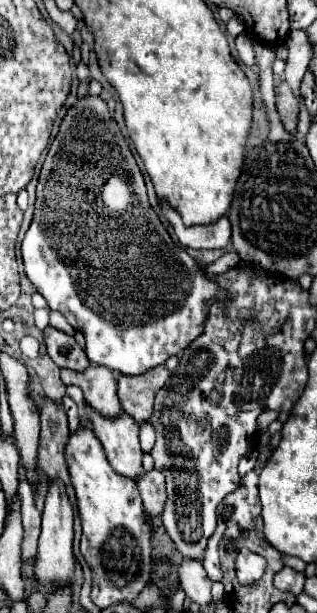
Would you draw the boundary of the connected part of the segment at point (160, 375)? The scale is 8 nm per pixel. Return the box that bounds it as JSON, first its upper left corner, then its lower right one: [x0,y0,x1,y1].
[117,366,169,424]

